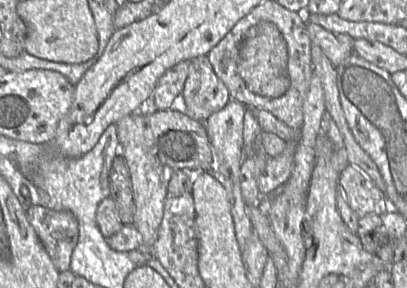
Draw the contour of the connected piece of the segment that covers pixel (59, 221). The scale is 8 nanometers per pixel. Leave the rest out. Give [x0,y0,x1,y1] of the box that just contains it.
[26,205,79,271]

